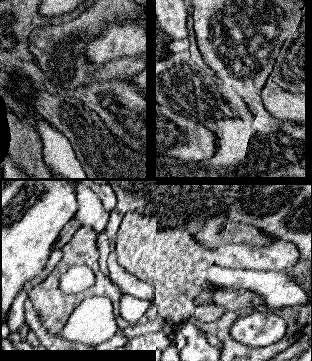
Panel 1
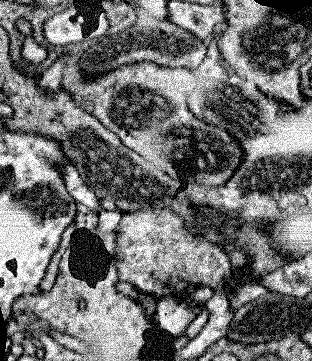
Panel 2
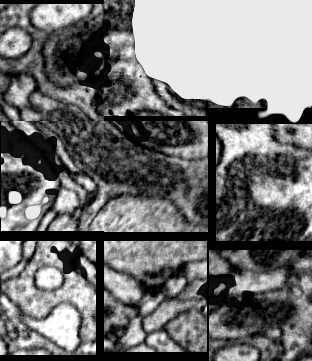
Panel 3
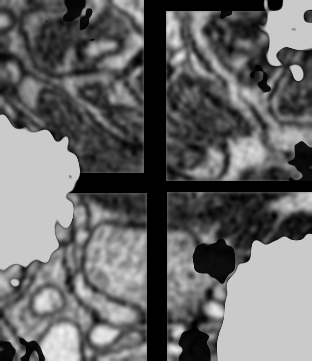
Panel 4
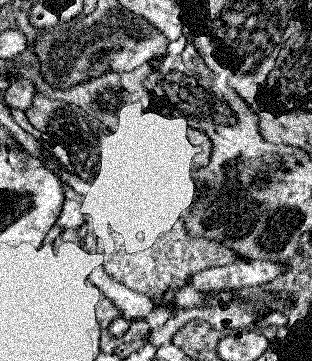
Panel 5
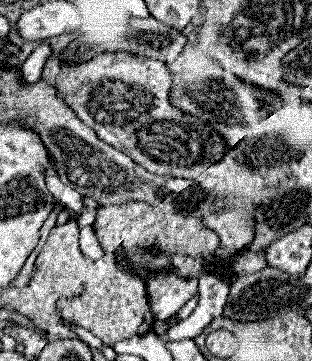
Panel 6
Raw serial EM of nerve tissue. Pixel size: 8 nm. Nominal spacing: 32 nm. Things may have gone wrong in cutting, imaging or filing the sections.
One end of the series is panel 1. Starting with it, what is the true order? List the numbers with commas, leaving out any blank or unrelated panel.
1, 4, 5, 3, 2, 6

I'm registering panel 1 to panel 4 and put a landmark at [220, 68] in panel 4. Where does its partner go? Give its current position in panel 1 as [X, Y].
[217, 60]

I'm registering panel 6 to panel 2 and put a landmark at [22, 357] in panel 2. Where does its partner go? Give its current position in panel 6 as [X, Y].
[3, 354]

